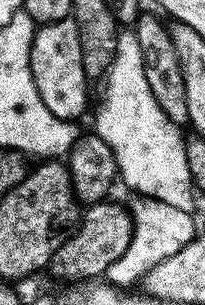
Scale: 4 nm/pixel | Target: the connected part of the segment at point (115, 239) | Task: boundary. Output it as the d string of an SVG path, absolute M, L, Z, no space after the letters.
M113 200L95 202L83 211L80 226L71 231L68 238L54 252L50 263L60 278L80 278L79 280L96 280L107 275L110 264L130 248L132 239L132 215L127 205L119 206Z

